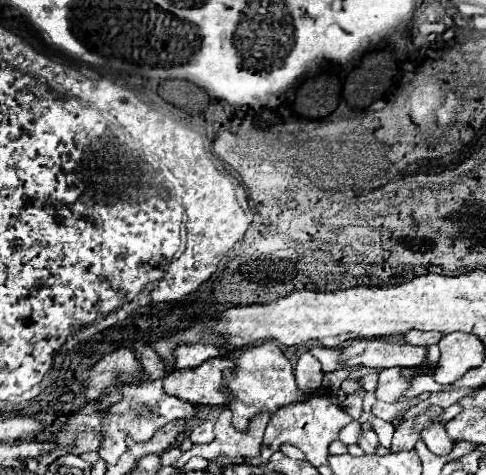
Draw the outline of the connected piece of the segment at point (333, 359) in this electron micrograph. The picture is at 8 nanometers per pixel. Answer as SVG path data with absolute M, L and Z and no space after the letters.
M315 346L315 348L311 348L311 354L321 362L321 368L327 370L327 372L331 372L331 370L335 370L339 366L339 354L341 354L341 350Z

